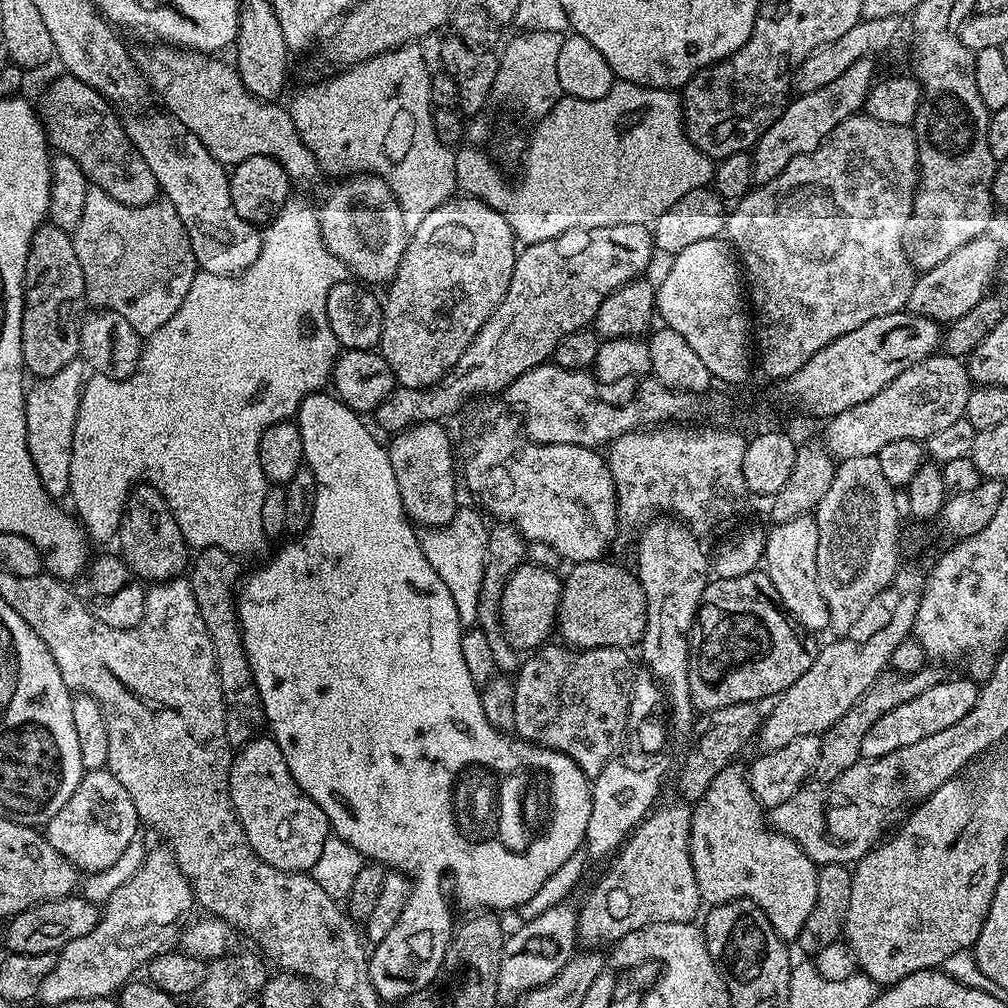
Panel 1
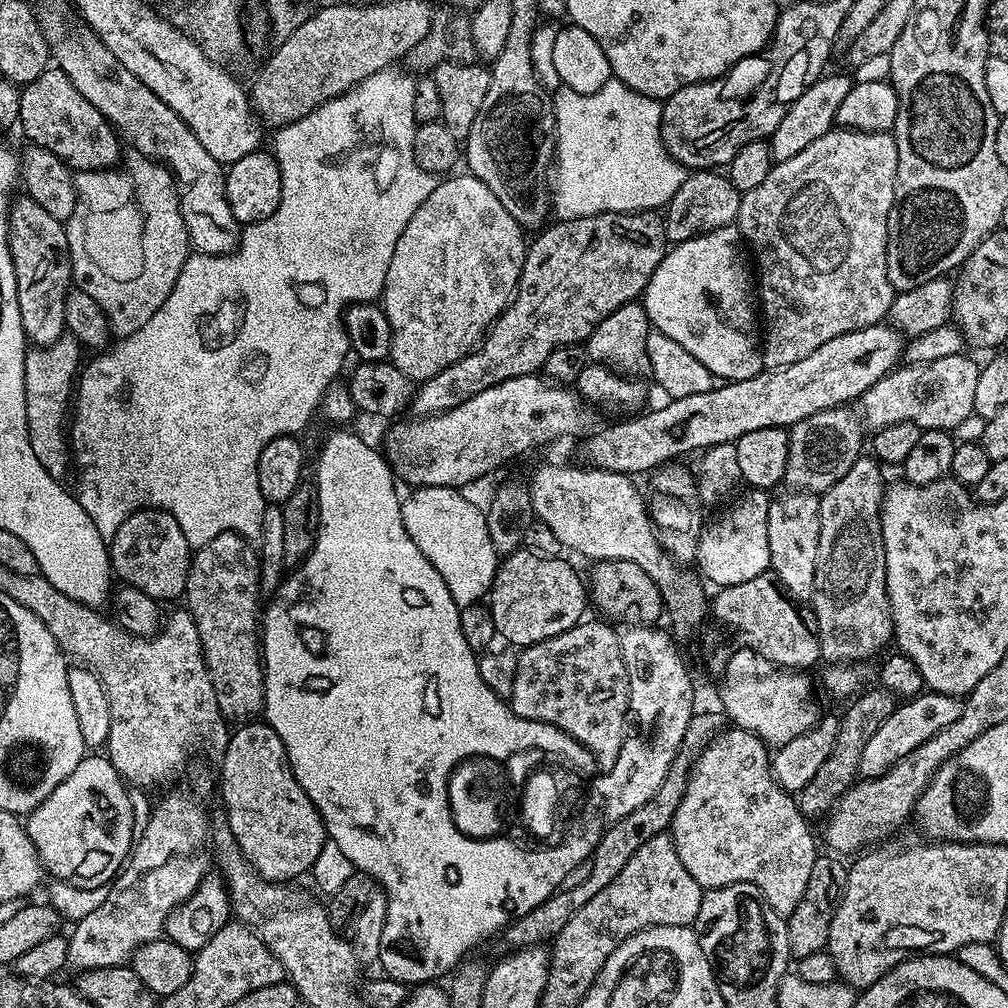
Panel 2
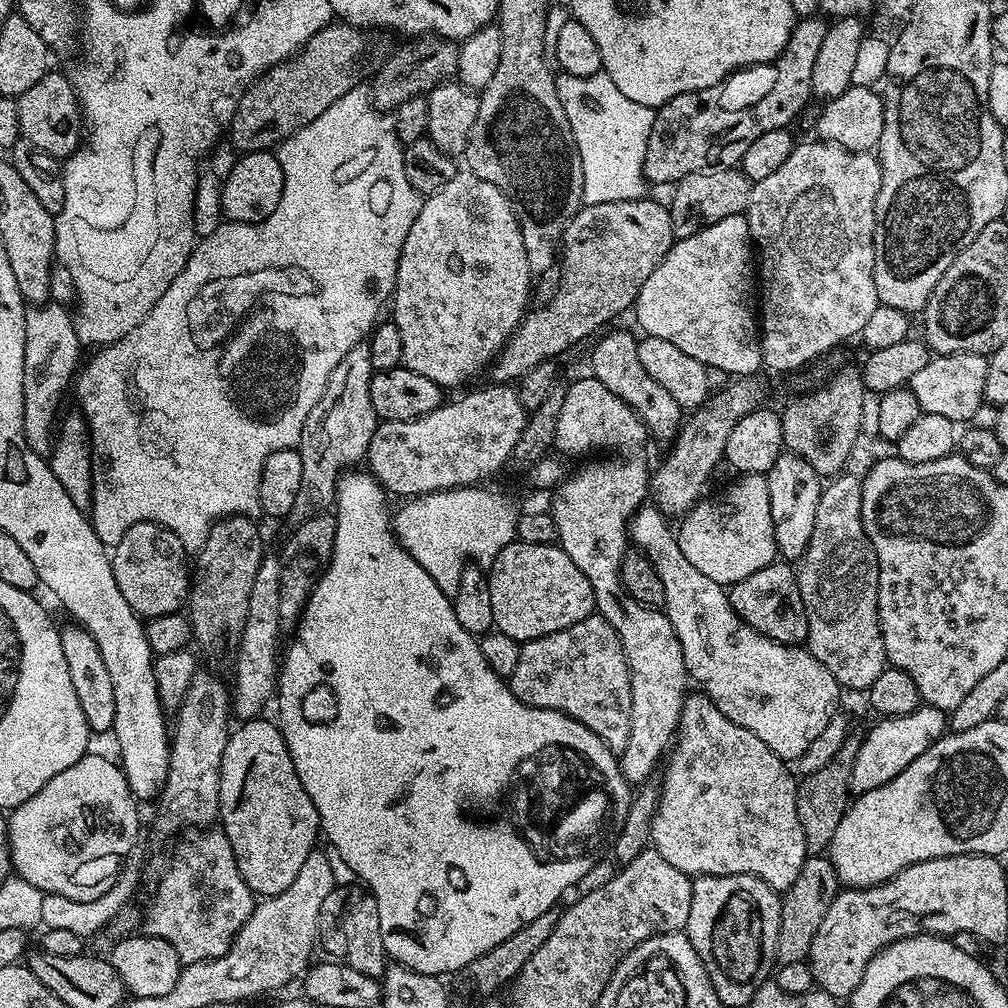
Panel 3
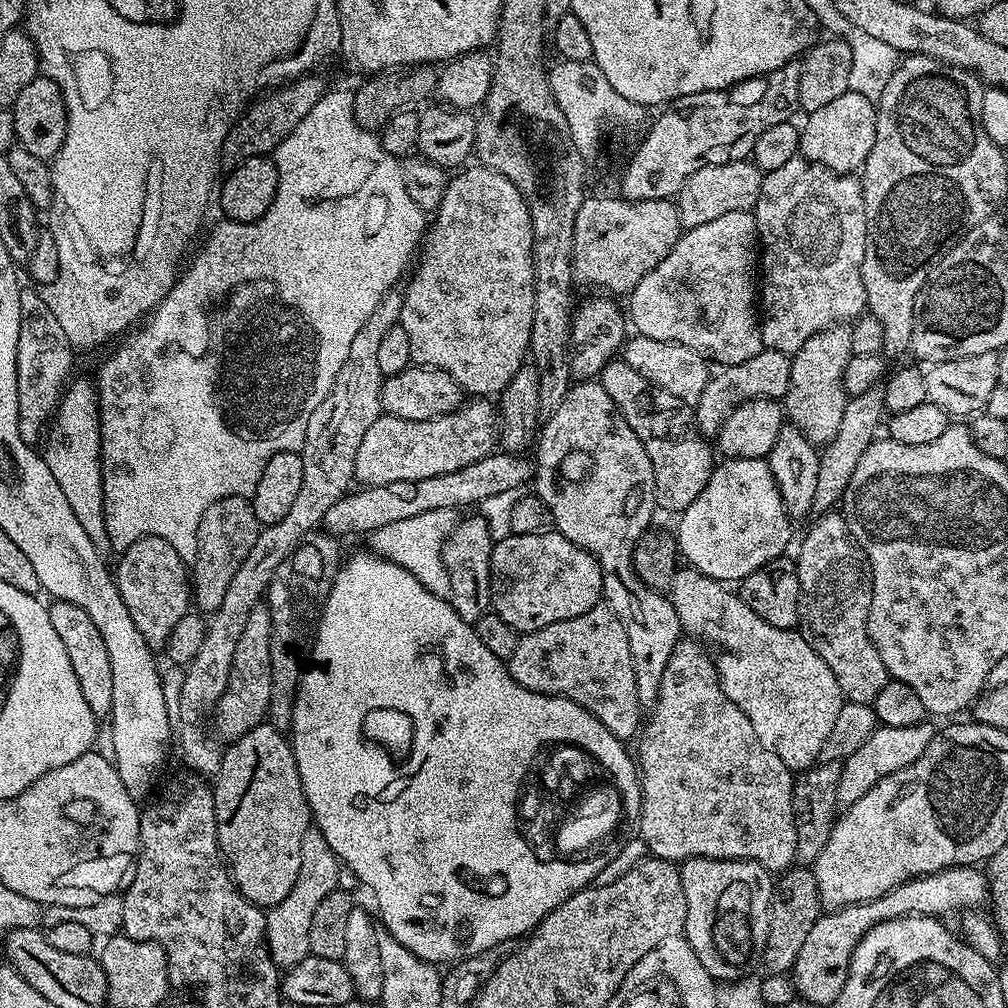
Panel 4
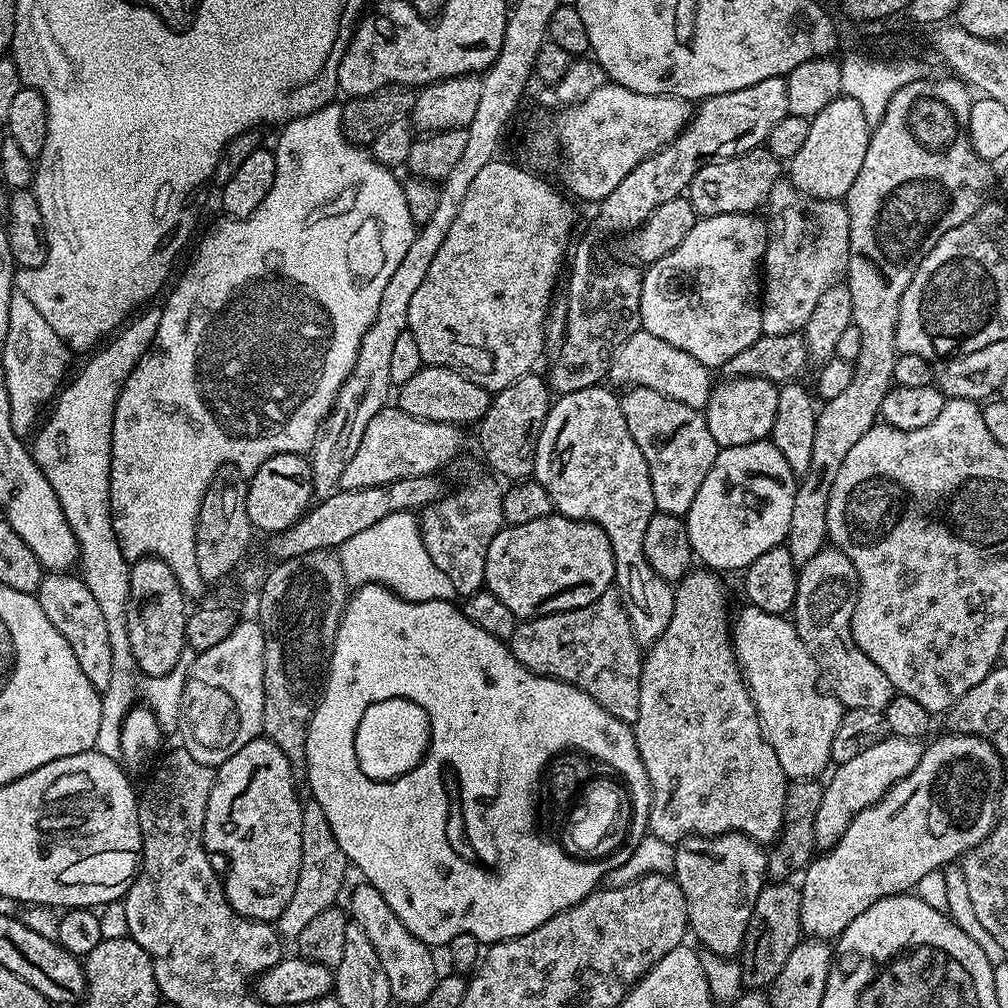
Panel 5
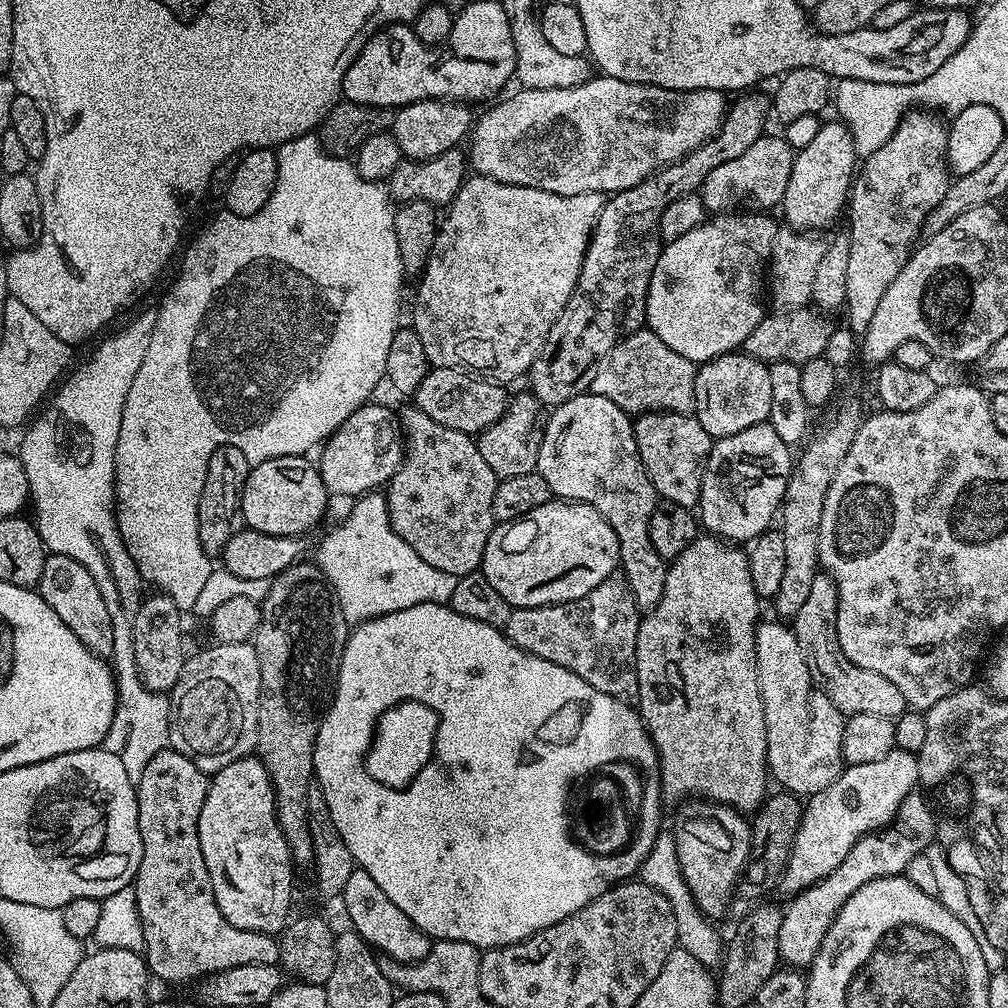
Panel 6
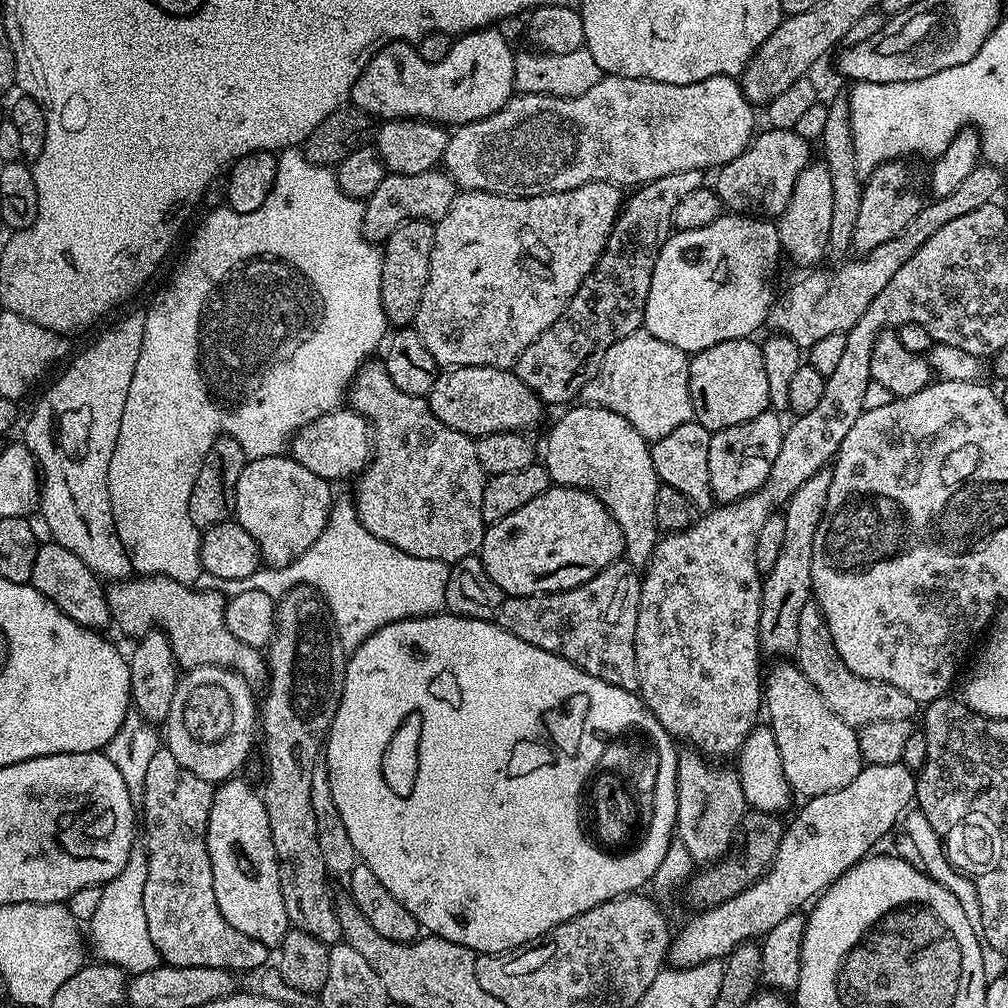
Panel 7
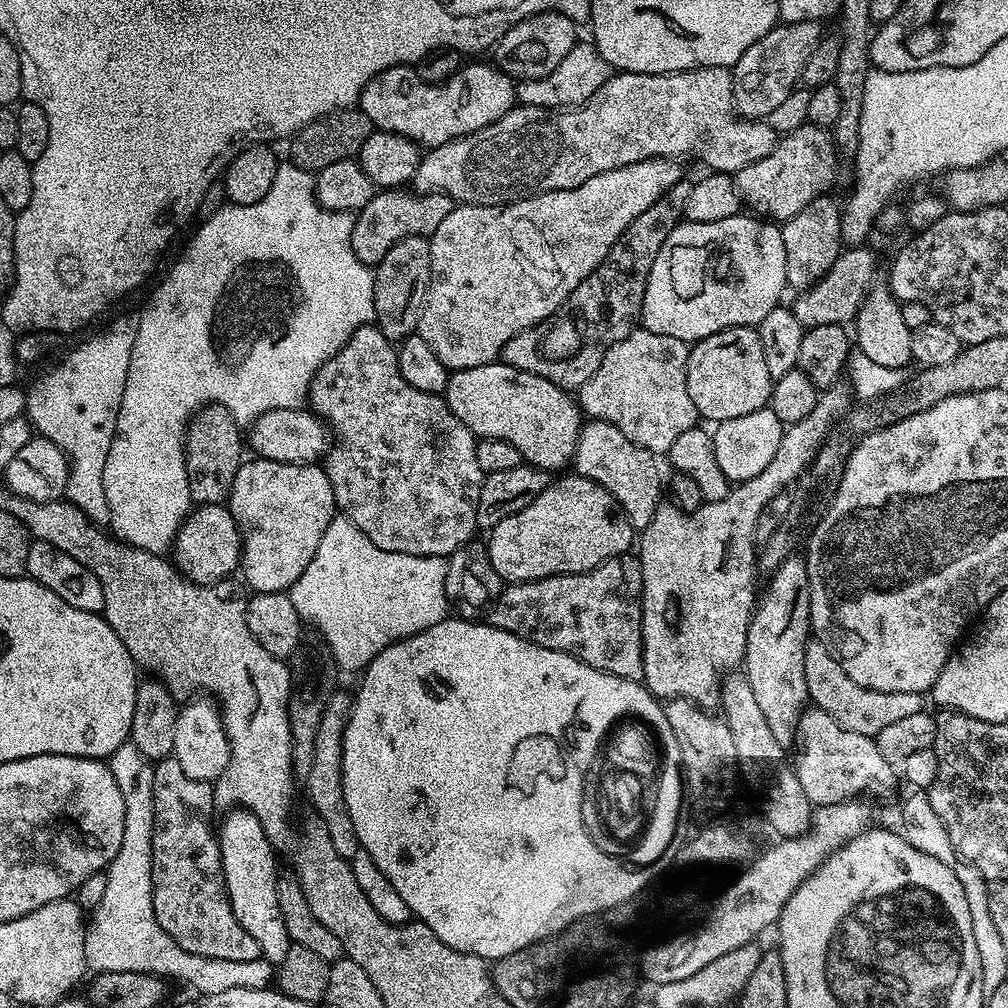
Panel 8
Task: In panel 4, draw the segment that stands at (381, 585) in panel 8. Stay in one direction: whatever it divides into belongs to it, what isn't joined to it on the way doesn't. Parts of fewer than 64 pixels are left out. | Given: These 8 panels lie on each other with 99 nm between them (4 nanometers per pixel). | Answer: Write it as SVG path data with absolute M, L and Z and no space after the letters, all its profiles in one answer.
M439 508L426 514L414 514L414 518L402 518L402 522L390 522L390 526L382 526L370 533L371 551L414 574L414 578L418 578L430 594L447 598L450 594L450 574L446 574L440 546L454 527L452 516L449 509Z

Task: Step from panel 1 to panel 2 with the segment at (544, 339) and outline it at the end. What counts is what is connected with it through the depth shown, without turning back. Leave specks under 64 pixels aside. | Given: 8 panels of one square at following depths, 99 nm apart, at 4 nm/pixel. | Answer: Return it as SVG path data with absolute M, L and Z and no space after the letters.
M607 212L550 224L539 233L541 236L533 244L531 241L527 245L516 295L504 313L484 333L479 345L446 370L434 374L434 378L423 381L413 391L410 405L413 417L449 412L454 410L454 406L462 406L466 398L474 398L474 394L482 394L482 390L498 386L498 382L539 373L554 350L587 341L588 335L598 322L602 322L602 318L614 314L618 306L626 306L643 297L644 288L654 270L658 270L666 251L664 225L661 217L652 212Z

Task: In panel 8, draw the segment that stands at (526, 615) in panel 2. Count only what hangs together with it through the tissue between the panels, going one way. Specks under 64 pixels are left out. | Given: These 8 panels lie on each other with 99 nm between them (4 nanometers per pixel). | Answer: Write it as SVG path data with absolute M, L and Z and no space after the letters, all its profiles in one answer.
M575 474L564 476L561 480L553 479L546 486L546 490L542 490L542 494L538 494L538 498L534 498L534 502L530 502L530 506L526 506L526 510L518 510L518 514L510 514L510 518L502 518L502 522L498 522L498 526L490 529L487 536L486 547L490 562L494 566L496 573L499 574L501 581L508 584L521 584L527 580L541 580L542 578L550 578L551 576L576 576L579 572L589 572L591 568L605 564L607 560L615 560L625 555L629 551L628 547L631 544L633 547L634 544L633 526L626 518L624 511L618 506L616 499L605 488L598 486L598 482L590 482L590 478L582 478Z

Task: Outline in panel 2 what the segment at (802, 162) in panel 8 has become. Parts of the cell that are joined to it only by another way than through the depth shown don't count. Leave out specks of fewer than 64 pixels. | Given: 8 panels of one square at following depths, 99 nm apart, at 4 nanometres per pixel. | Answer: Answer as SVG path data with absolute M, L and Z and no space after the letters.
M693 171L686 178L686 182L678 186L678 194L674 194L674 198L663 209L662 223L665 237L672 244L680 244L683 240L701 236L710 230L735 225L741 195L741 192L728 181L727 175L719 171Z

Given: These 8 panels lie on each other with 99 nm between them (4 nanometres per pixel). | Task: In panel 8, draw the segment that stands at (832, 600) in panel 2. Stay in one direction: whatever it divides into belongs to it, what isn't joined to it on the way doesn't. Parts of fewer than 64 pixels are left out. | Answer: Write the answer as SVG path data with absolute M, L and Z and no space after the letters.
M809 639L806 646L806 690L808 699L815 707L826 710L834 722L838 722L846 730L854 734L876 737L885 726L906 718L909 714L918 714L925 707L925 697L919 692L902 694L901 692L883 692L882 690L866 690L858 686L842 670L842 666L834 659L832 653L819 640Z

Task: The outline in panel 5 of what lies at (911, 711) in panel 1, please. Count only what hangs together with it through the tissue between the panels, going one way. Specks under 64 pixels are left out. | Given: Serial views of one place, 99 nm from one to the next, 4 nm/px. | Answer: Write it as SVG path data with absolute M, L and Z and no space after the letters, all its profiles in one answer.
M889 734L874 746L862 750L862 754L854 754L850 762L836 764L831 769L832 777L824 784L822 806L818 806L818 818L815 819L817 849L833 848L858 813L878 803L896 783L910 774L910 770L914 770L914 766L918 766L924 757L924 750L925 745L921 741Z

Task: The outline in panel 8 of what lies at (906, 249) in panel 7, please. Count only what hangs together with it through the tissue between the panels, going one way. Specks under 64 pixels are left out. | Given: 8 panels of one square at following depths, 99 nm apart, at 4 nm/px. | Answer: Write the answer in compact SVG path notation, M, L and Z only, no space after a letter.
M848 246L840 253L840 257L830 266L830 270L814 287L799 293L796 301L790 304L792 313L802 322L807 330L814 326L841 326L855 321L862 302L868 297L869 288L873 287L876 276L876 256L868 246Z

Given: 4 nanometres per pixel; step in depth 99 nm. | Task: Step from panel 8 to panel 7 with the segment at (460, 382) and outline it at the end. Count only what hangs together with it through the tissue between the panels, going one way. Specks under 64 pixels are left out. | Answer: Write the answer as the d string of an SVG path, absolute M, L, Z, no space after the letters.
M466 366L441 371L434 382L434 390L426 398L430 410L446 426L473 438L489 436L495 432L524 432L532 428L544 416L545 405L507 368Z

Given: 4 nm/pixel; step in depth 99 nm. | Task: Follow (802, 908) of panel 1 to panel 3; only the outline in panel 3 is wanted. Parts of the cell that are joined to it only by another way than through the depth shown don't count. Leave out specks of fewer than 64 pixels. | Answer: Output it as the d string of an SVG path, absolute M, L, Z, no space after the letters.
M688 694L684 697L684 705L680 711L680 724L676 728L674 743L667 753L666 764L667 760L668 769L664 772L664 781L658 784L660 801L658 802L658 810L652 819L650 844L658 854L662 854L662 858L666 858L666 862L670 862L670 866L678 866L678 870L682 870L690 878L733 876L734 874L757 876L759 880L772 887L777 894L783 894L790 886L794 886L794 878L798 878L804 861L810 856L806 850L806 838L802 834L802 826L798 822L798 806L796 805L798 780L790 771L789 765L781 760L778 754L774 754L774 750L770 750L770 746L766 746L766 742L762 742L762 738L758 738L758 734L754 734L749 728L743 728L730 722L730 718L726 718L726 714L722 714L722 710L718 710L718 706L708 696Z

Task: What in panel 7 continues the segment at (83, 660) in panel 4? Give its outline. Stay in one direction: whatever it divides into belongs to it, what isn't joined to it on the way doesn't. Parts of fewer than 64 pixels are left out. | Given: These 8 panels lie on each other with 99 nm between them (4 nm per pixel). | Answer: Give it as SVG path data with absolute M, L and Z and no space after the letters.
M55 542L47 543L41 543L34 554L34 570L30 581L32 587L50 598L50 602L54 602L54 606L58 606L62 614L74 618L74 622L82 627L93 630L109 627L112 624L112 615L108 609L106 588L100 577L92 573L90 566L86 566L86 562L78 558L78 554L70 554L66 546Z

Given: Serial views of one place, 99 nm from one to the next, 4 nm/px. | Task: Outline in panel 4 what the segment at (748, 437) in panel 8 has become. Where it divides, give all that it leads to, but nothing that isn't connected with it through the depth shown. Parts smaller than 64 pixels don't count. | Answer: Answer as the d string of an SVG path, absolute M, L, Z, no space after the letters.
M725 459L720 463L713 467L712 476L706 482L702 494L698 494L694 502L690 502L686 511L679 513L680 525L674 528L674 535L678 541L679 555L683 559L685 556L688 559L685 561L691 567L697 568L704 576L721 582L739 582L754 574L754 570L766 566L766 562L789 551L788 543L792 540L793 521L782 502L780 487L767 459Z

